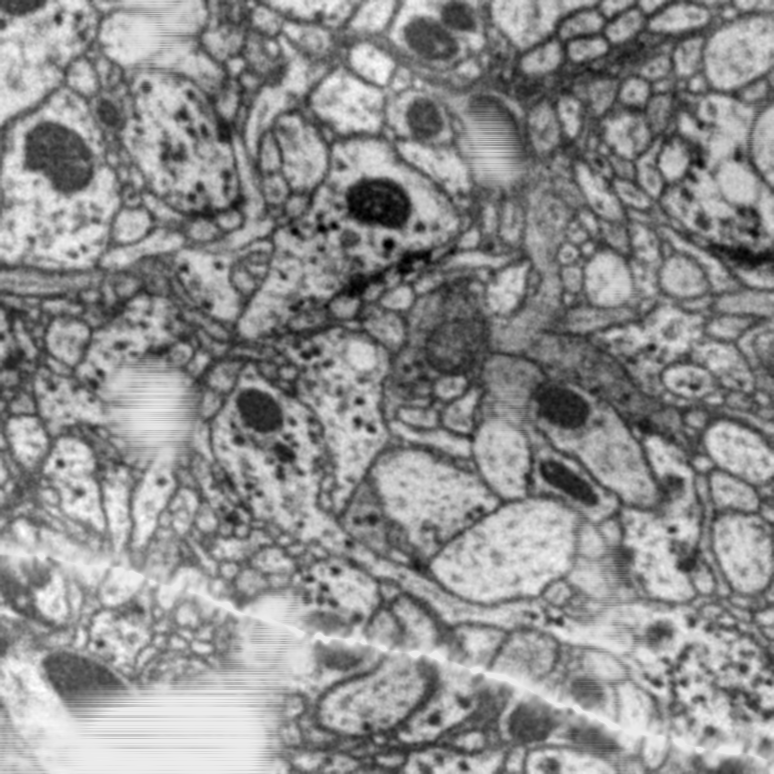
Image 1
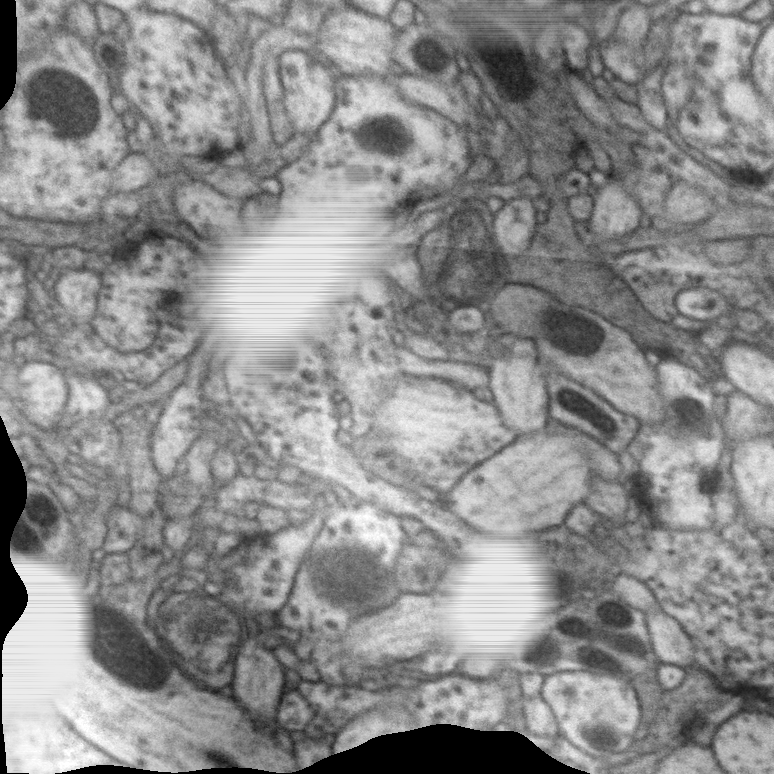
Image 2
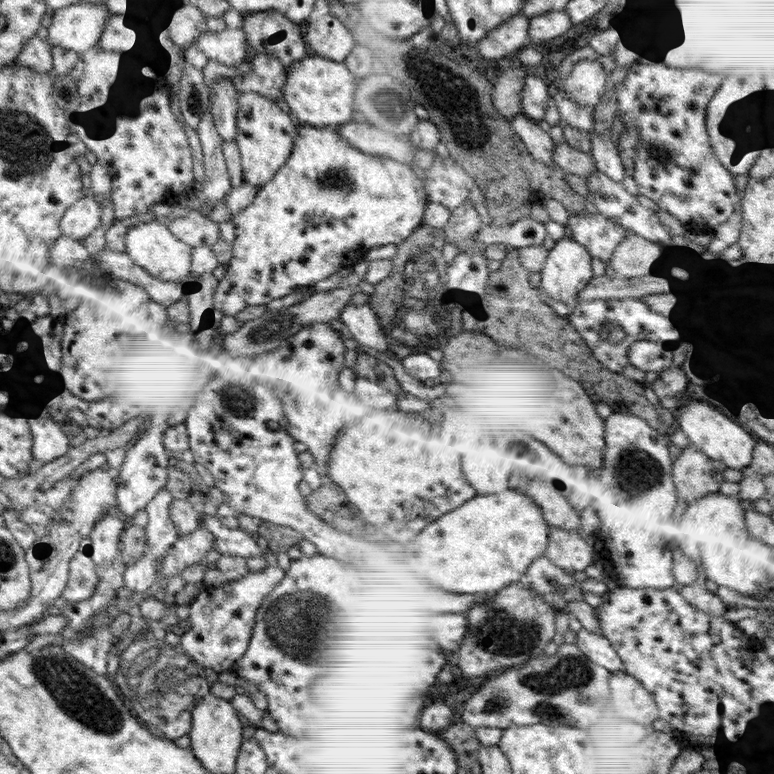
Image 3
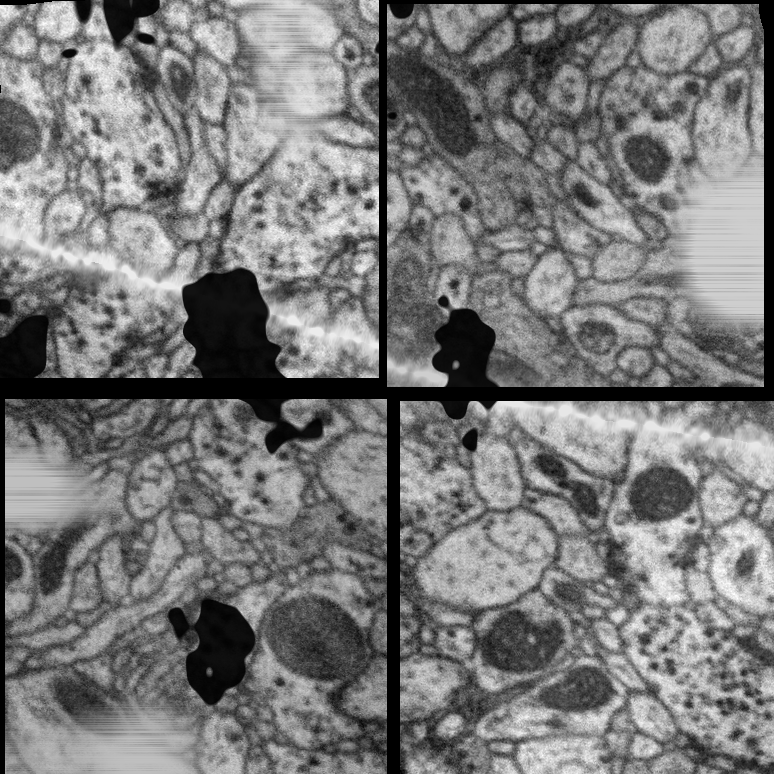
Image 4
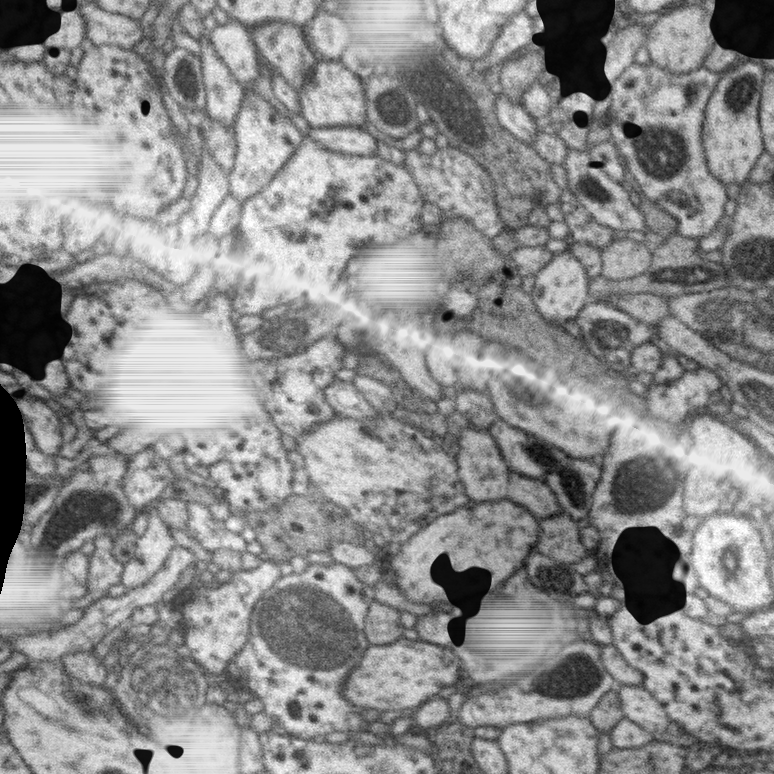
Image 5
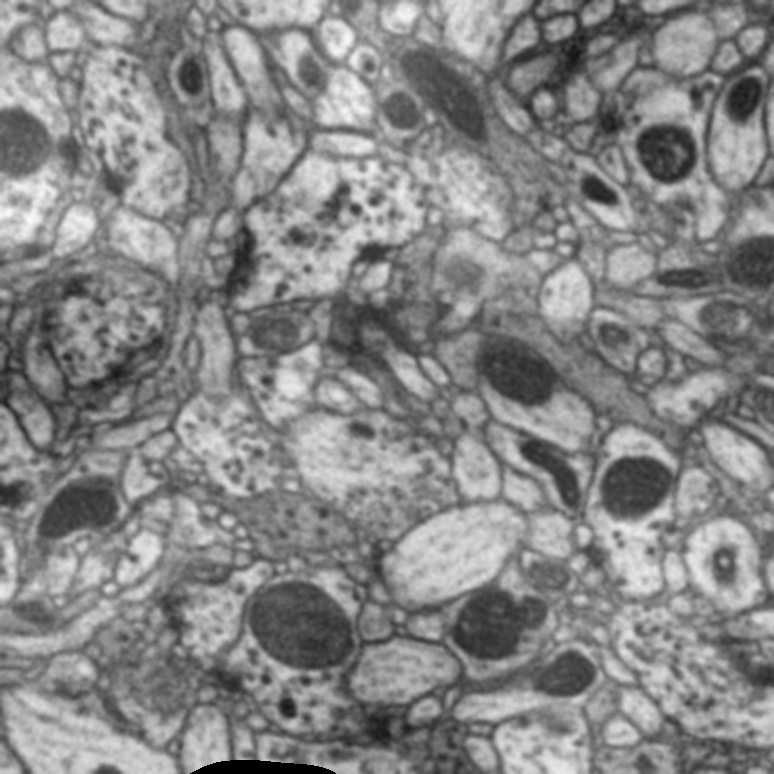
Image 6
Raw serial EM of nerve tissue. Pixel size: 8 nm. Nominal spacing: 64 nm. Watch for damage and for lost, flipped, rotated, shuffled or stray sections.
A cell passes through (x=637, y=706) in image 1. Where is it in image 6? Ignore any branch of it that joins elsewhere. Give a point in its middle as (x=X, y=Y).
(x=634, y=702)

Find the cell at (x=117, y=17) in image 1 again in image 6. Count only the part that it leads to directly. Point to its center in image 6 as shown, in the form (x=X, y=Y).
(x=64, y=33)

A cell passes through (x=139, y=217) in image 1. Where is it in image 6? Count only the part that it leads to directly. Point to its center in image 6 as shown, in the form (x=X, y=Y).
(x=77, y=226)

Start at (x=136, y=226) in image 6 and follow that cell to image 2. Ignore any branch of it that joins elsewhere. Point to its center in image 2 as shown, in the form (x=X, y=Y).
(x=220, y=219)

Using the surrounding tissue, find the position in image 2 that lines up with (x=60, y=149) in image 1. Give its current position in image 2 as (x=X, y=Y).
(x=65, y=96)

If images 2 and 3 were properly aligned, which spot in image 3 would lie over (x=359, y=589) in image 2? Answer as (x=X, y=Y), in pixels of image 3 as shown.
(x=319, y=640)

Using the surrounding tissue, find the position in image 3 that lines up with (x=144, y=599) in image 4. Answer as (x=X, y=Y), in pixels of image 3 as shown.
(x=136, y=589)

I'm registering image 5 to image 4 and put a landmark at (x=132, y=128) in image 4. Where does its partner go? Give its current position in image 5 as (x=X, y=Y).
(x=143, y=136)

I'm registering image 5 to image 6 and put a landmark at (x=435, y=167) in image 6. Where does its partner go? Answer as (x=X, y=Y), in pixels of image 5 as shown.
(x=428, y=164)

